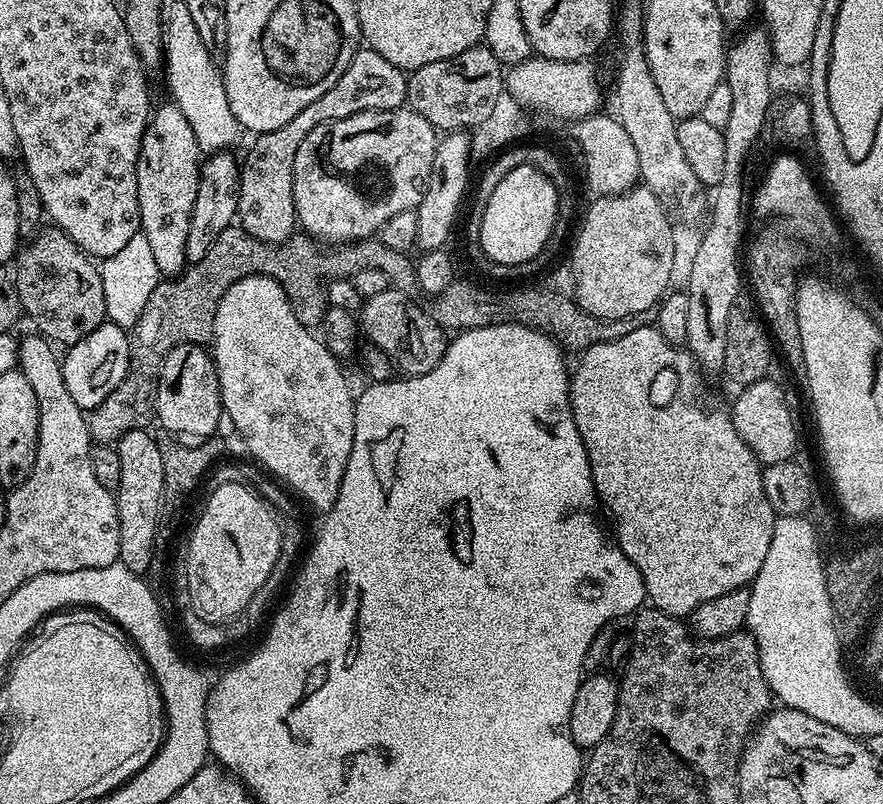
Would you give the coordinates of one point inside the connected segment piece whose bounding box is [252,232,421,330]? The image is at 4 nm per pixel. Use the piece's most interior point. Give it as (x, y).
(302, 266)

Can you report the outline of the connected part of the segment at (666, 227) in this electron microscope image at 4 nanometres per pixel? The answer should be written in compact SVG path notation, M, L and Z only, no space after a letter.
M637 186L617 196L598 196L591 201L593 204L584 212L584 221L580 224L580 233L576 236L576 245L572 248L572 284L576 287L574 299L586 314L600 320L618 320L627 316L638 316L643 311L653 310L664 299L669 291L668 283L672 280L672 267L676 264L676 240L672 237L672 224L664 213L665 205L646 187Z

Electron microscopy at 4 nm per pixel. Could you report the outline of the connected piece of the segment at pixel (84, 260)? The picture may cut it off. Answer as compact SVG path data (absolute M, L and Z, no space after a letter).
M55 226L45 227L17 252L14 279L23 315L36 323L39 335L47 336L57 345L77 344L105 323L108 311L99 267Z

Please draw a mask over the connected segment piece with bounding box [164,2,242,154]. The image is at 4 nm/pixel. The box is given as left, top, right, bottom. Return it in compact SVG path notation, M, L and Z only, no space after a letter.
M182 2L169 3L164 9L164 61L168 68L168 88L172 91L171 103L186 114L186 122L194 130L201 153L231 149L231 144L242 136L242 129L226 98L221 65L206 50L206 42L202 42L198 26L194 26L194 18L190 18L190 10Z

